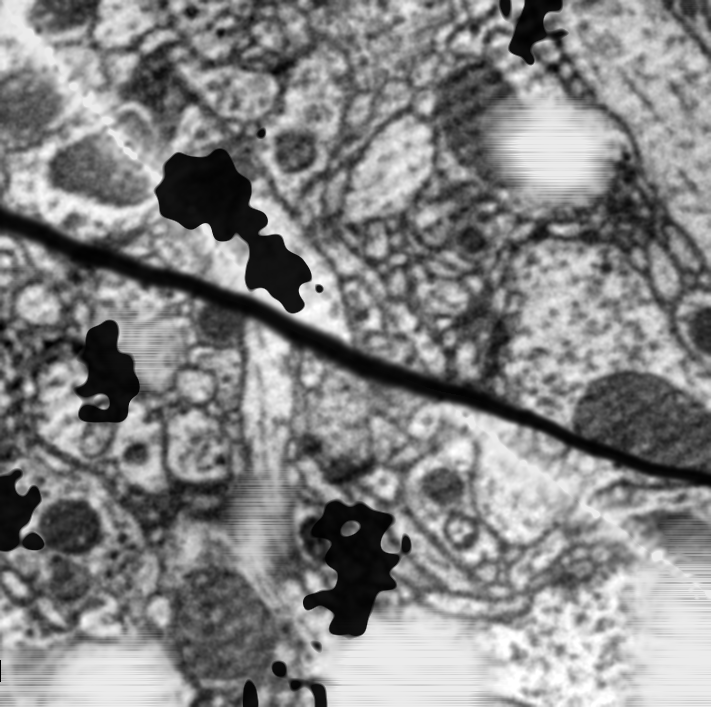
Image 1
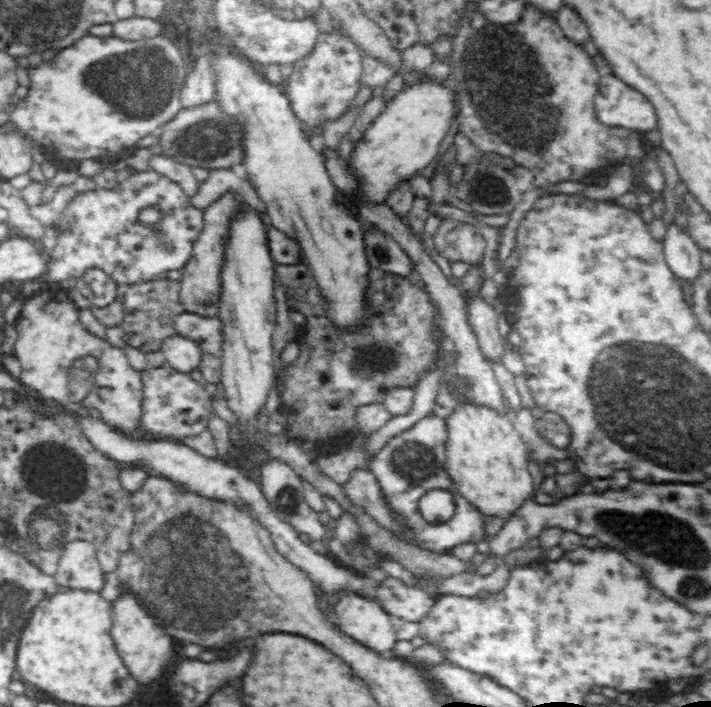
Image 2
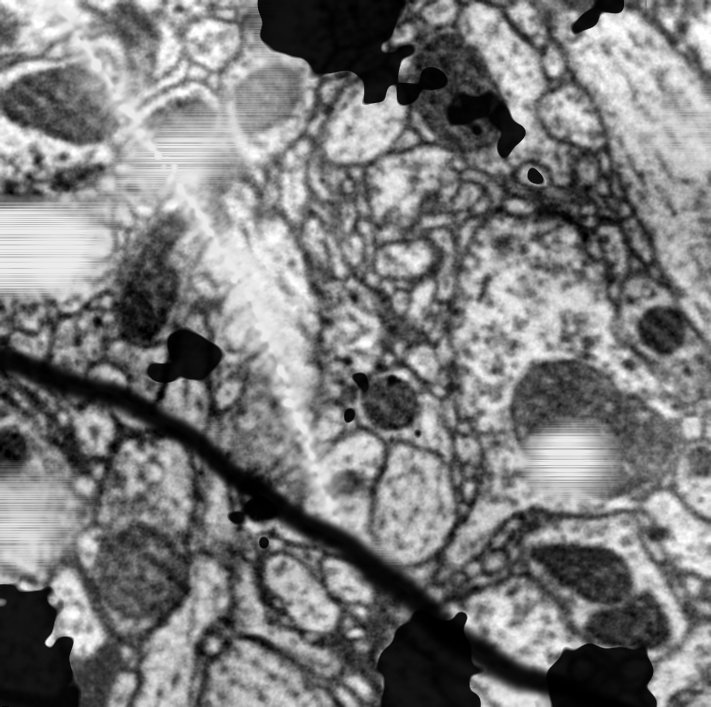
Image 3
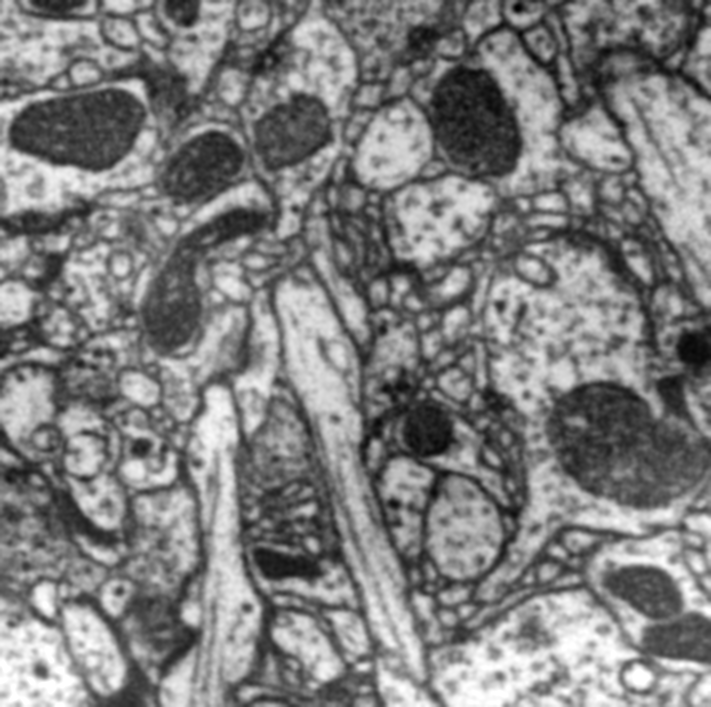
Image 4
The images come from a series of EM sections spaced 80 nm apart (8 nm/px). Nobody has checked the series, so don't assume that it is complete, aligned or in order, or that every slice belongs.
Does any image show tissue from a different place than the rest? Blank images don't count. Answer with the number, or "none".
none

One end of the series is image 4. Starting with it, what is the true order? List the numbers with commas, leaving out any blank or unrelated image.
4, 3, 1, 2

